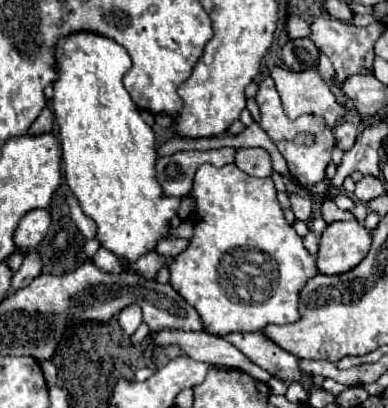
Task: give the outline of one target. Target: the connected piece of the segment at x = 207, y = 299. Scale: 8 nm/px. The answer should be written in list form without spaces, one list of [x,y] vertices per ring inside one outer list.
[[[201,165],[195,173],[193,189],[189,197],[195,201],[197,221],[193,225],[193,237],[187,245],[187,249],[175,257],[159,255],[155,249],[147,251],[133,263],[137,267],[137,275],[145,279],[155,279],[157,271],[161,267],[167,267],[171,273],[171,287],[191,305],[197,309],[205,331],[211,335],[225,337],[229,333],[253,333],[261,331],[267,323],[285,325],[295,323],[299,319],[299,289],[307,279],[317,275],[315,257],[307,253],[307,249],[301,243],[301,237],[295,233],[295,229],[285,221],[283,209],[277,201],[277,191],[271,177],[257,179],[251,175],[245,175],[237,165],[225,165],[225,167],[213,167],[213,165]]]

